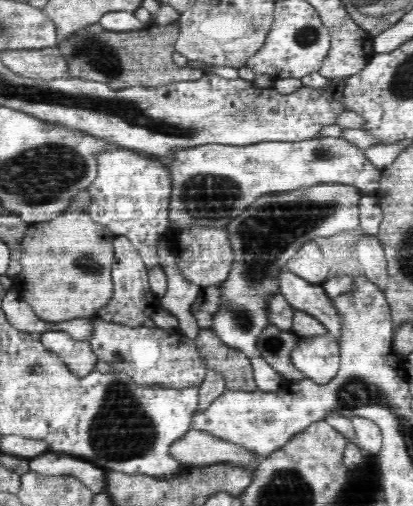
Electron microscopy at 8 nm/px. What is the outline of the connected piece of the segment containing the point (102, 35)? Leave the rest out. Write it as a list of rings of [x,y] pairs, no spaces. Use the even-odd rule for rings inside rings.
[[[178,22],[169,25],[149,24],[136,31],[115,32],[104,29],[100,23],[86,25],[57,46],[65,58],[71,78],[97,81],[111,89],[133,86],[160,86],[179,81],[198,81],[205,72],[202,69],[178,67],[173,61],[175,43],[180,33]]]

